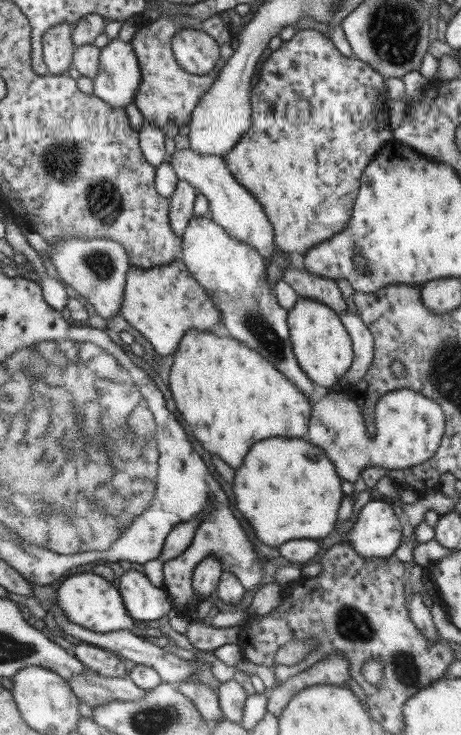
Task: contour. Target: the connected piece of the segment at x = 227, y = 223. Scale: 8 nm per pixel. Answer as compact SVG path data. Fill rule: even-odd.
M189 147L177 150L171 164L181 181L190 182L199 193L203 193L209 199L211 216L231 236L250 244L267 259L277 252L273 224L269 222L264 206L259 204L257 197L233 176L224 157L197 154Z

